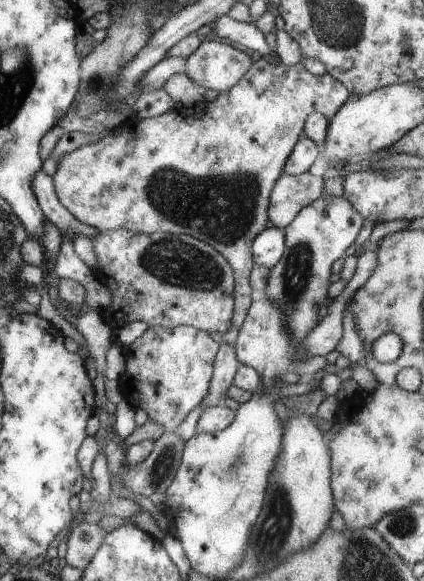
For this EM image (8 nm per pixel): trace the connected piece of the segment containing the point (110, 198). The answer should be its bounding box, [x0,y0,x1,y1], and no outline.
[52,58,352,330]

